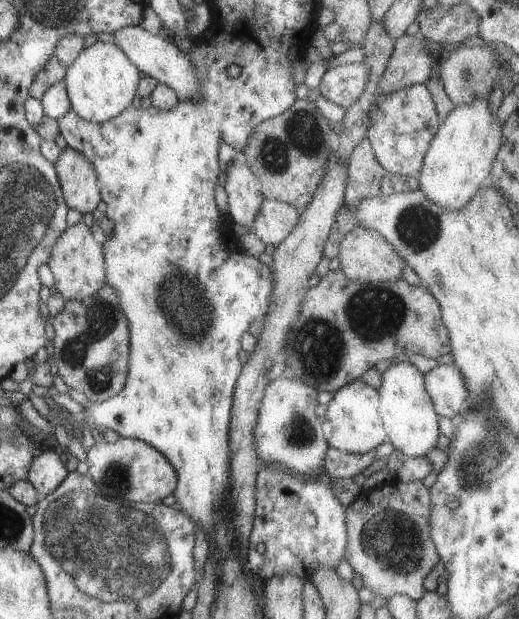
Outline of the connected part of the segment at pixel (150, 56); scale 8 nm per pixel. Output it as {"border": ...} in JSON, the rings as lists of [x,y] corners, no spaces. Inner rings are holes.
{"border":[[[138,24],[124,26],[112,35],[112,42],[125,53],[125,56],[143,74],[166,87],[171,87],[171,90],[175,91],[178,100],[189,99],[194,101],[200,97],[200,86],[194,68],[173,41],[163,38],[157,33],[151,34]]]}

